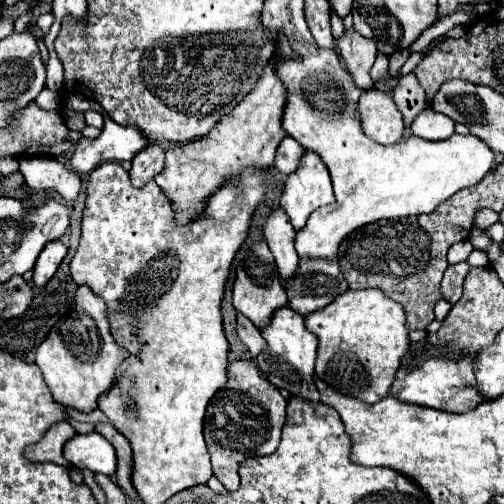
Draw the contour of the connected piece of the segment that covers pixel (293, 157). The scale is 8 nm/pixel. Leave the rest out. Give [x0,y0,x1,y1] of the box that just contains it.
[275,136,305,174]

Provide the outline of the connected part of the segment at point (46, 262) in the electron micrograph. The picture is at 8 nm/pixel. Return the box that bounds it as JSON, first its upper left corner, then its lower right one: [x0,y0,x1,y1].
[33,240,67,286]

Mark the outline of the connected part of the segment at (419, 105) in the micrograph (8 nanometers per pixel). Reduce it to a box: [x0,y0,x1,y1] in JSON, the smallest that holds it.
[393,74,427,138]

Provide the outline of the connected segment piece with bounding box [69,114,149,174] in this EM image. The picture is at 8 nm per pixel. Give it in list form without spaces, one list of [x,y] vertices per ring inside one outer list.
[[[105,114],[105,126],[99,138],[81,138],[69,156],[69,166],[77,174],[87,174],[103,162],[131,160],[141,148],[147,146],[147,138],[133,126],[119,126]]]

